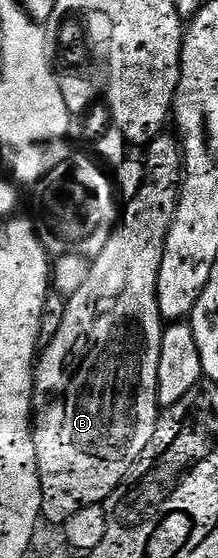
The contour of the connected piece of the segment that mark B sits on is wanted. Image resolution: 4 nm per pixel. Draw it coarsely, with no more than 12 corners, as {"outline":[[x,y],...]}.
{"outline":[[184,143],[146,146],[35,366],[45,517],[132,476],[161,416],[157,283]]}

